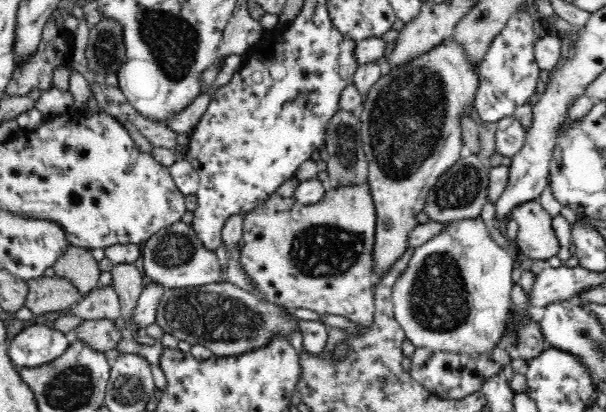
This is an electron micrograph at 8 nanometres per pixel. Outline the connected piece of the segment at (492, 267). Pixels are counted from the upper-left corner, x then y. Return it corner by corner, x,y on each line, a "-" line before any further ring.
480,215
471,219
462,219
444,223
444,230
432,236
428,242
422,246
416,247
411,259
408,263
408,268
402,270
402,273
394,286
392,286
392,303
395,313
395,320
400,324
401,330
405,333
405,338
408,339
416,348
429,349
430,351
440,351
448,353
458,353
460,355
468,355
468,357
480,357
481,355
490,355
500,343
500,340
507,332
507,323
513,309
512,303
512,268
514,268
514,260
507,249
499,247
490,237
490,233
484,220

